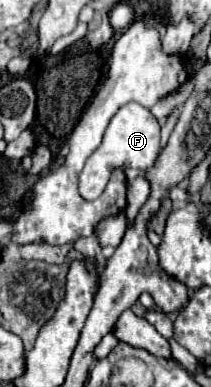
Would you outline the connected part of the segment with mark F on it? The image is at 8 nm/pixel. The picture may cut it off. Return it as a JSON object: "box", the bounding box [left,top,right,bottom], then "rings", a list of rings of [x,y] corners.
{"box":[79,103,161,199],"rings":[[[127,103],[123,105],[111,119],[103,143],[101,147],[89,157],[89,161],[85,163],[85,169],[81,173],[79,179],[79,191],[85,199],[97,199],[105,187],[107,181],[111,177],[113,169],[145,169],[151,167],[153,161],[157,159],[159,153],[159,141],[161,141],[161,133],[159,133],[159,123],[157,119],[151,115],[149,109],[141,107],[139,103]]]}

